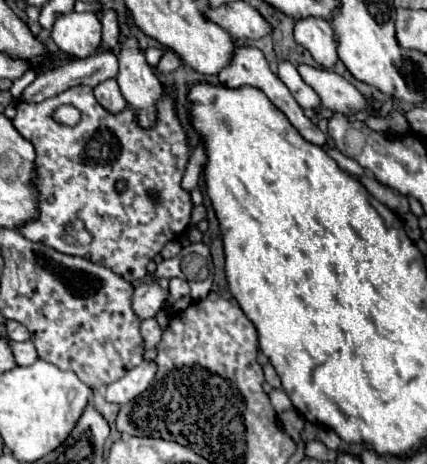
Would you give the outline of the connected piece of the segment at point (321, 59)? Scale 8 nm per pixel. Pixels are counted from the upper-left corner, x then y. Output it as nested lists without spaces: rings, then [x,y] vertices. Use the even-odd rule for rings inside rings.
[[[300,19],[294,27],[294,39],[298,45],[310,51],[314,61],[324,69],[332,69],[338,61],[338,41],[334,29],[324,19]]]

